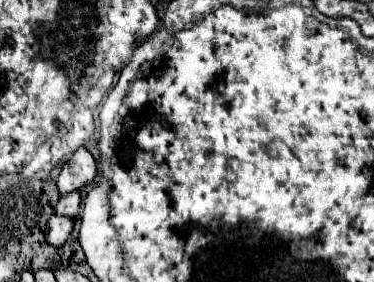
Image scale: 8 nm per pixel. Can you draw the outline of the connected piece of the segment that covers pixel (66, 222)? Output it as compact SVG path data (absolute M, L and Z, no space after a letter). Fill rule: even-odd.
M53 214L47 224L47 242L53 246L61 246L69 238L71 230L73 230L71 218L63 218L59 214Z

